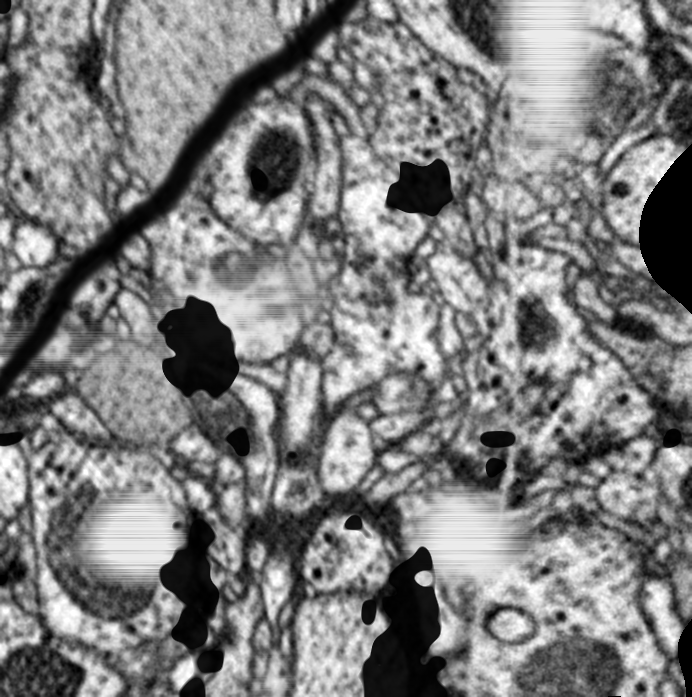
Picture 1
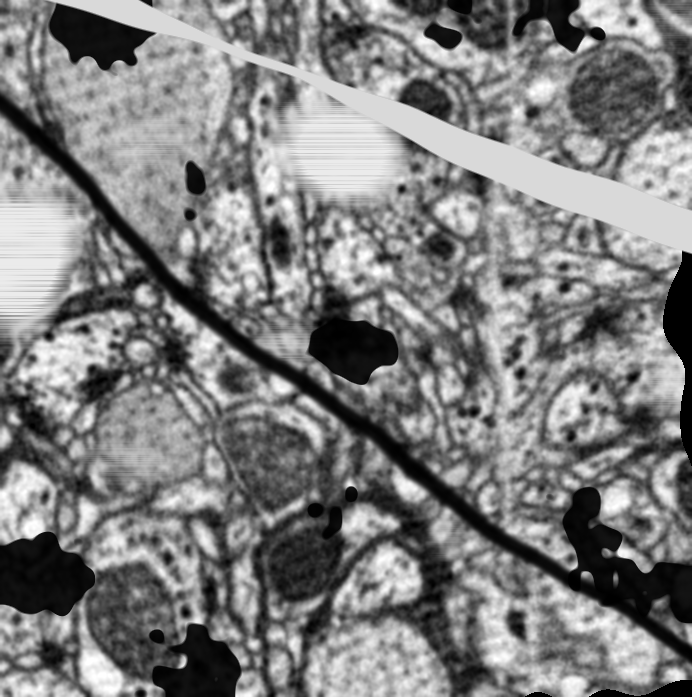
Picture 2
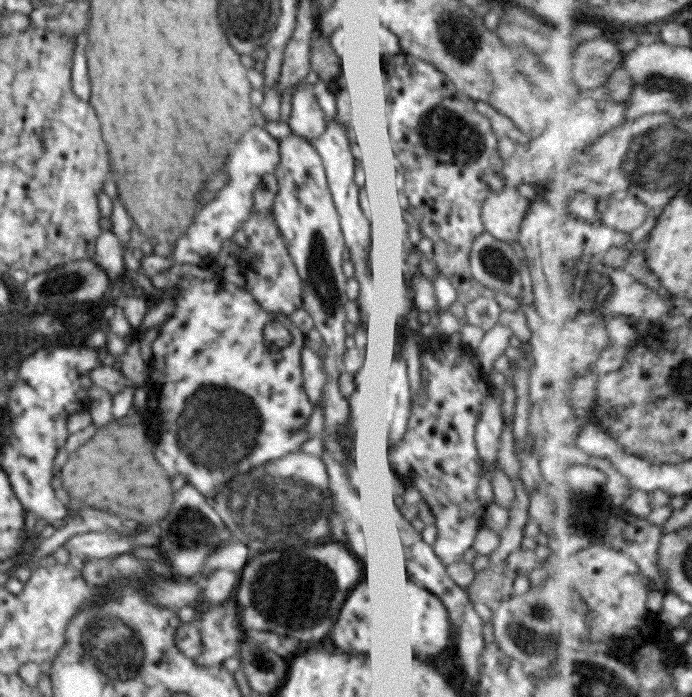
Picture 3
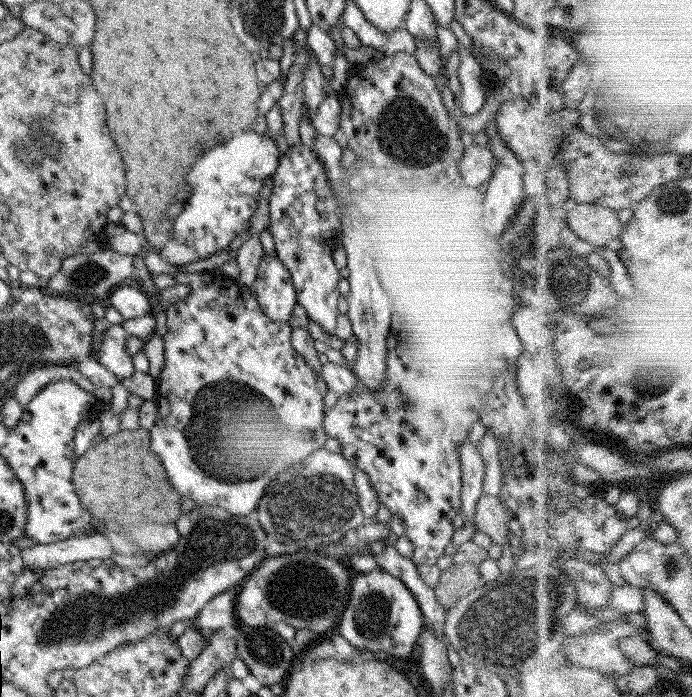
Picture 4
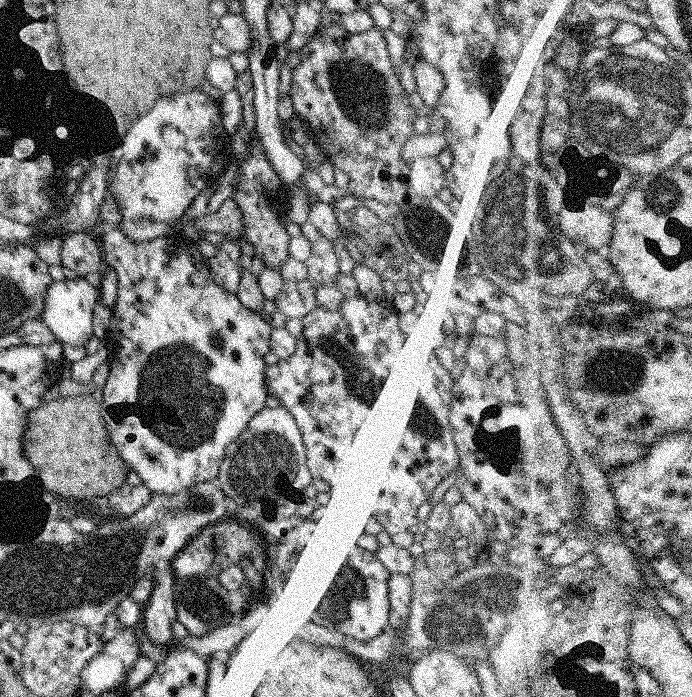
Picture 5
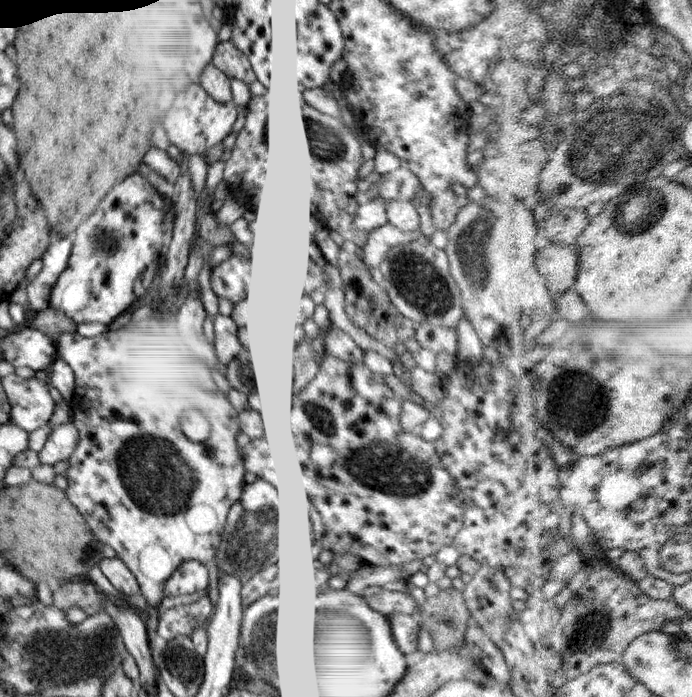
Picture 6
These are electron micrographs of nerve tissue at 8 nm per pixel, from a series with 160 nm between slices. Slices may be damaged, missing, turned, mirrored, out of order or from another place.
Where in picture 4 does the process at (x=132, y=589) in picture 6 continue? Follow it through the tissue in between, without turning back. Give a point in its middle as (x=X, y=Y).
(x=153, y=538)

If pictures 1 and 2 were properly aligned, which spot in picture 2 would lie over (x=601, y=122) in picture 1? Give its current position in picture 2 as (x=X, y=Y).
(x=610, y=110)

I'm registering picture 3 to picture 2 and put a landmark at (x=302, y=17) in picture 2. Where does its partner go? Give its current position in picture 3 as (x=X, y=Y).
(x=325, y=47)

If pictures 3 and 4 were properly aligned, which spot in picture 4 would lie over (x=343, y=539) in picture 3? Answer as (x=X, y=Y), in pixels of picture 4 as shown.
(x=360, y=538)

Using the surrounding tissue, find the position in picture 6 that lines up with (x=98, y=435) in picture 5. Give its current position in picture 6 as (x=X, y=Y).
(x=80, y=511)

